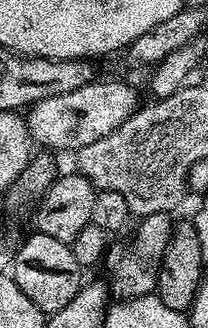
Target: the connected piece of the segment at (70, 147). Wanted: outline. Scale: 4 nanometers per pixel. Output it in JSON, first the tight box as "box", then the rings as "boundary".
{"box":[26,78,142,154],"boundary":[[[97,78],[86,86],[78,86],[78,90],[54,94],[54,98],[32,105],[27,109],[26,119],[32,139],[39,147],[40,144],[44,147],[41,149],[75,154],[90,146],[90,142],[98,142],[98,138],[118,130],[118,126],[133,116],[141,104],[142,99],[130,85],[120,80]]]}

